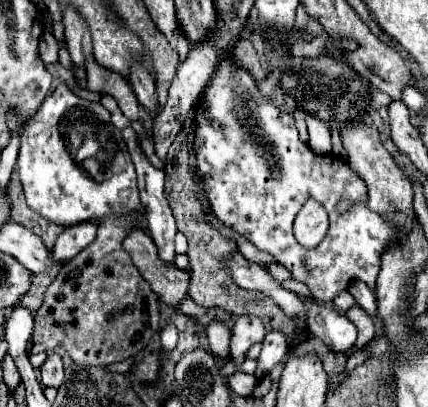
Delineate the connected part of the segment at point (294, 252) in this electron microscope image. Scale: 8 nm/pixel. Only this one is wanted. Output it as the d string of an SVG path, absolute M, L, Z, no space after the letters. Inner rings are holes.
M225 51L221 63L217 65L217 71L209 77L205 91L197 101L193 137L197 173L203 181L211 213L223 225L235 229L257 249L271 253L273 259L285 265L291 271L293 279L305 283L311 289L311 295L319 301L335 299L335 295L345 291L353 281L363 281L371 291L375 291L381 255L387 247L399 241L397 227L389 219L383 219L381 215L365 207L367 187L363 179L347 165L347 159L341 159L337 155L317 155L307 143L299 141L293 115L281 111L271 103L269 97L261 95L257 83L251 79L249 71L245 71L237 63L233 53ZM343 197L351 199L353 207L347 213L337 213L335 205ZM307 199L319 201L327 209L329 216L327 234L315 249L305 249L293 235L293 219Z

